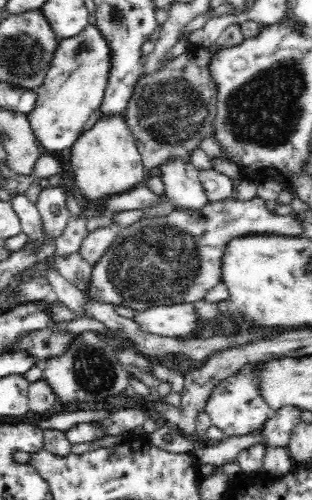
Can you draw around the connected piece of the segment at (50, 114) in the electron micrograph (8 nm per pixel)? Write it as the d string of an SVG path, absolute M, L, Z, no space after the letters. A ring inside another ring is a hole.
M96 24L86 25L86 28L76 36L61 39L52 57L50 68L45 74L44 84L34 90L37 104L28 115L33 133L37 135L38 142L46 152L57 153L73 146L88 118L94 114L94 110L100 106L105 96L110 69L112 69L112 43Z

